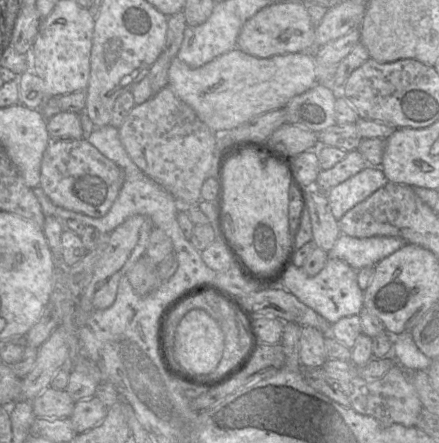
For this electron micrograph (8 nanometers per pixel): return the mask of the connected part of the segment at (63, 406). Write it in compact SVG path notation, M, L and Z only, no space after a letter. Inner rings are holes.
M50 386L32 400L36 418L69 418L74 405L74 400L66 390L57 390Z

